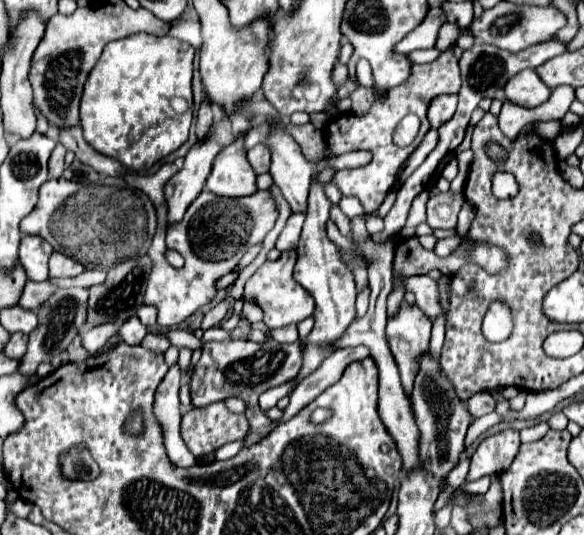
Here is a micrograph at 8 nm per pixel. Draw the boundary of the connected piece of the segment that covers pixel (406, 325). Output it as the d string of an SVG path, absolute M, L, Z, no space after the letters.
M403 299L399 311L393 317L387 317L385 335L399 367L403 389L409 395L415 371L419 369L417 359L423 355L423 351L429 349L431 319L417 305L411 305Z

